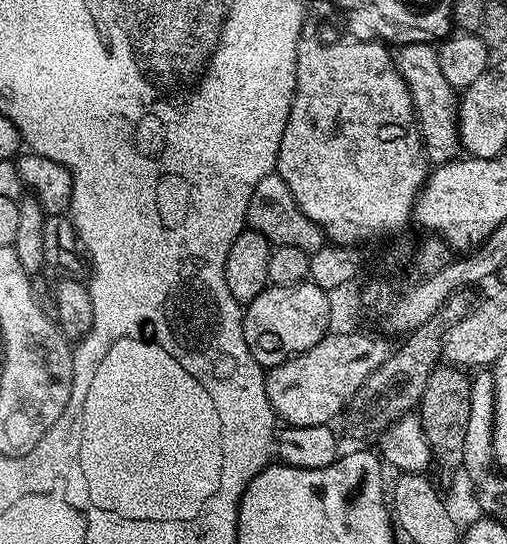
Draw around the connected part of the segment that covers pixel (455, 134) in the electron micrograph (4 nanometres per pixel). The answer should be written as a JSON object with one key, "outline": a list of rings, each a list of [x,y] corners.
{"outline":[[[412,41],[408,45],[400,45],[398,51],[400,54],[397,52],[394,57],[396,70],[402,75],[412,96],[412,106],[416,112],[424,154],[433,166],[457,160],[462,149],[458,128],[460,123],[458,90],[450,87],[450,83],[446,83],[442,67],[438,67],[437,46],[432,43]]]}

